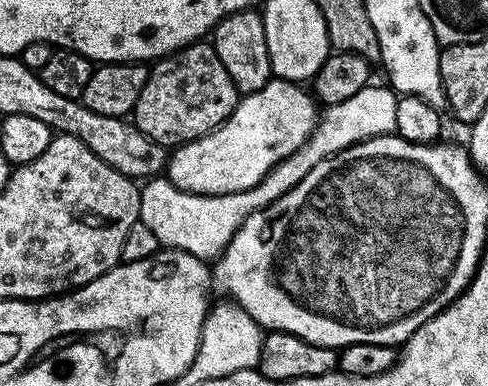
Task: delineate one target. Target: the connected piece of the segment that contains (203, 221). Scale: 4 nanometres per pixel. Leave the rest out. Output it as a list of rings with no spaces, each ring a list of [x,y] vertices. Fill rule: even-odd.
[[[368,86],[360,90],[345,102],[329,105],[321,113],[314,126],[314,132],[306,140],[300,150],[296,150],[288,158],[284,158],[263,180],[243,192],[220,194],[219,196],[201,196],[185,192],[165,178],[150,178],[141,185],[140,219],[152,234],[156,234],[162,248],[184,250],[196,258],[213,262],[221,256],[228,242],[253,212],[266,208],[276,198],[288,194],[312,166],[324,162],[329,156],[340,150],[350,148],[373,136],[389,136],[397,133],[396,108],[399,93],[389,86],[374,88]]]

